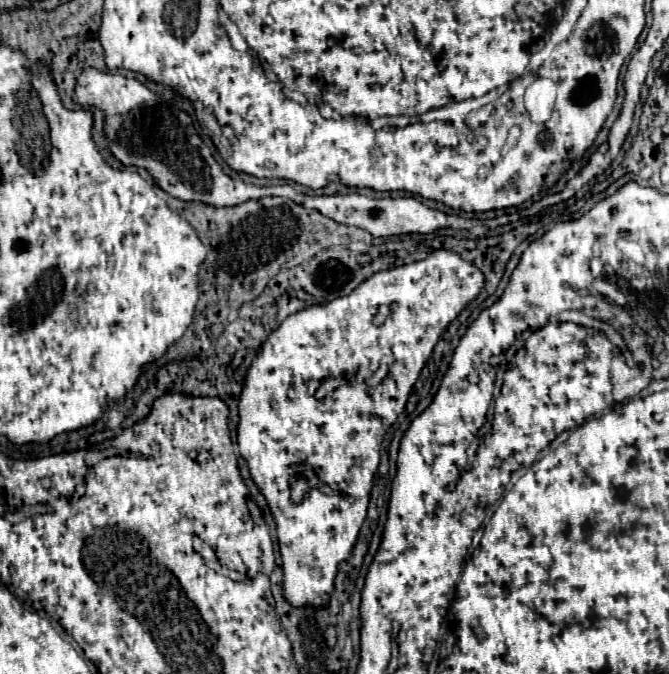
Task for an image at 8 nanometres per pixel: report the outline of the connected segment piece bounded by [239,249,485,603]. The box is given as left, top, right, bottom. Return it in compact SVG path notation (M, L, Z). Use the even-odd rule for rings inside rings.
M441 249L429 255L429 259L371 275L351 295L307 307L287 317L279 325L279 329L275 329L261 345L247 373L239 401L239 447L249 465L253 481L267 497L277 523L285 575L283 593L289 603L321 603L321 599L329 599L337 567L351 555L351 549L367 515L383 435L405 411L409 393L441 333L479 295L483 283L485 277L475 265L463 261L453 251ZM381 303L389 307L389 317L383 325L373 325L373 315L377 313L377 307ZM383 361L389 365L389 377L385 377L379 387L369 389L367 379ZM349 375L355 377L349 385L333 389L323 399L315 399L315 391L325 377ZM295 467L315 471L319 481L331 487L331 493L327 495L319 489L311 489L305 501L295 503L289 491L291 483L299 477L301 471Z

